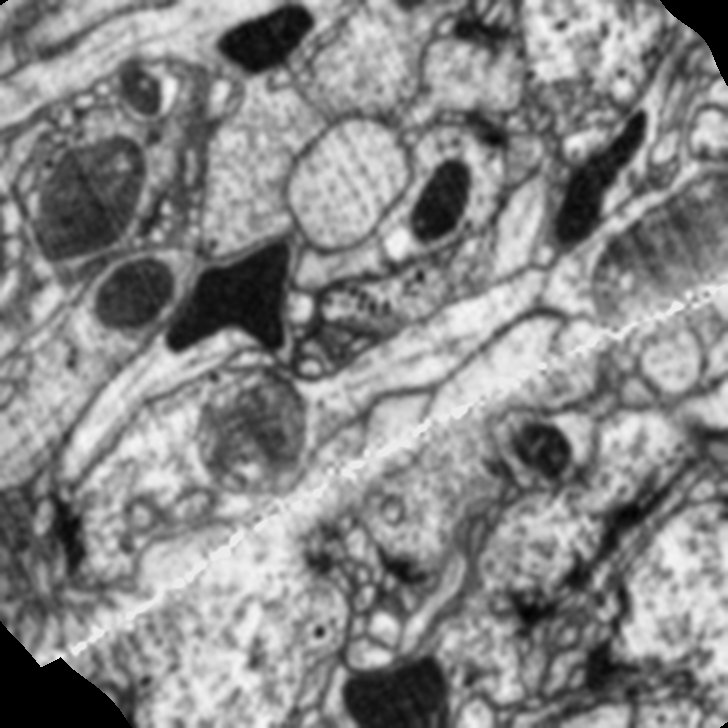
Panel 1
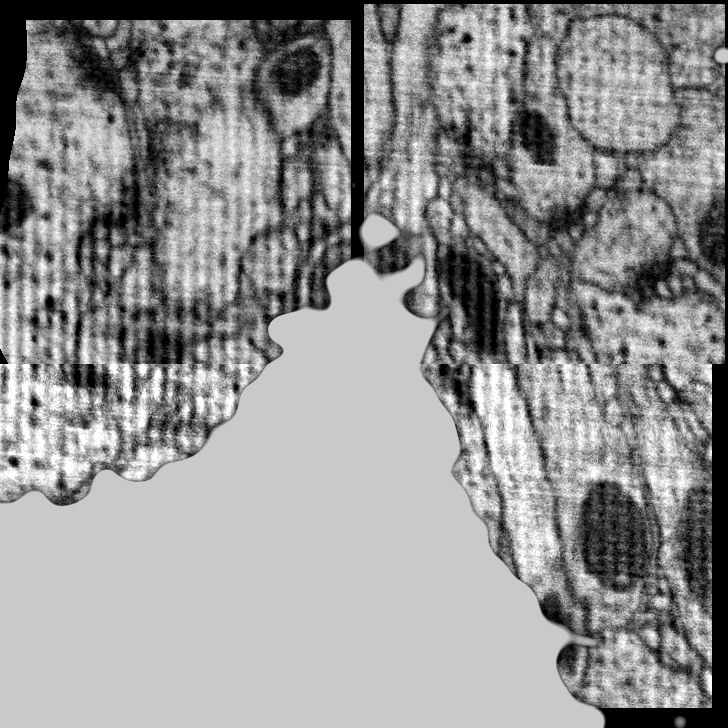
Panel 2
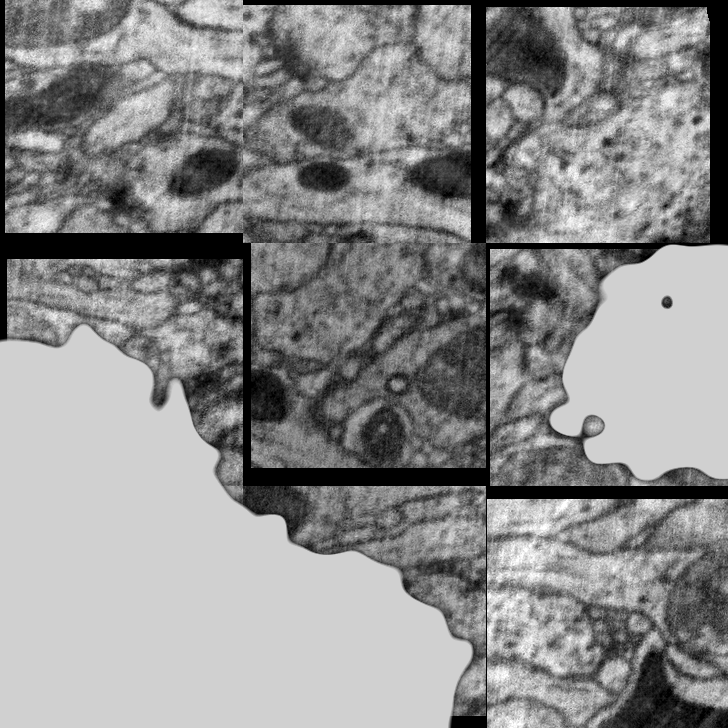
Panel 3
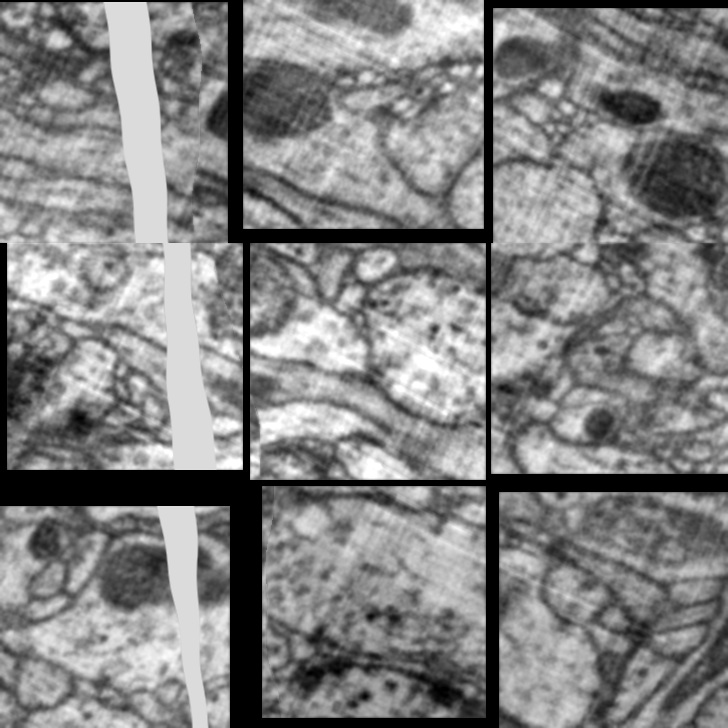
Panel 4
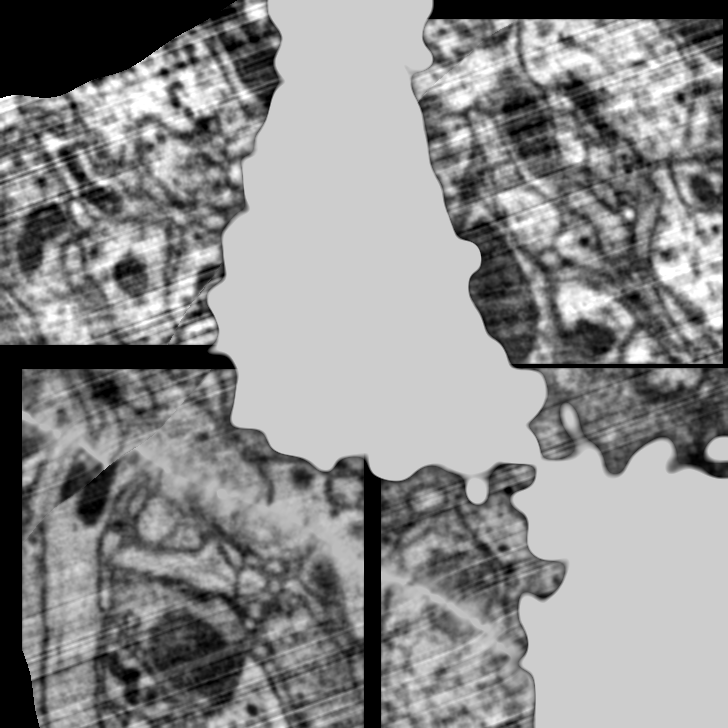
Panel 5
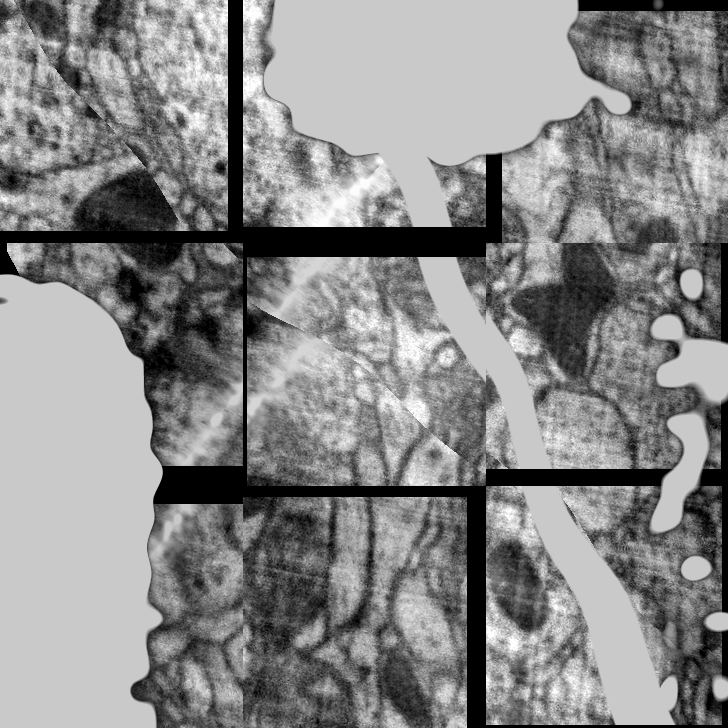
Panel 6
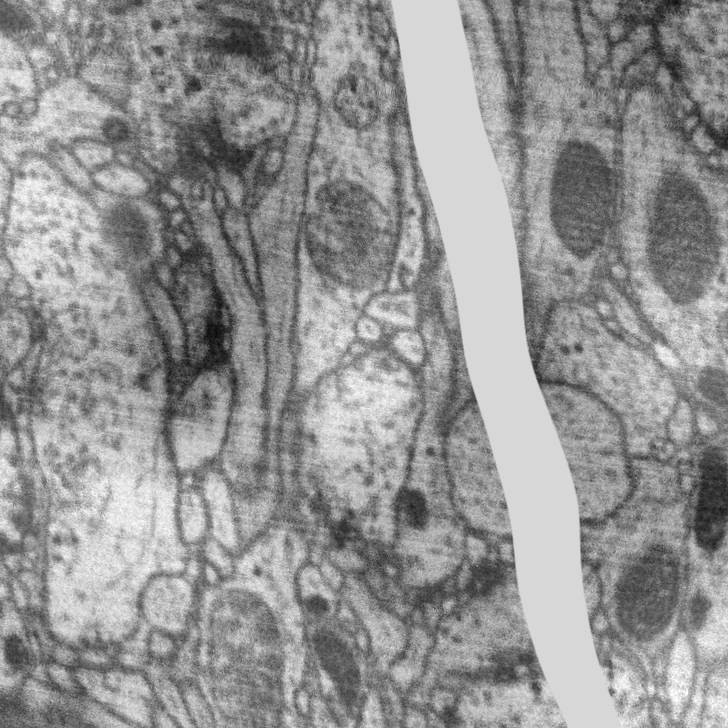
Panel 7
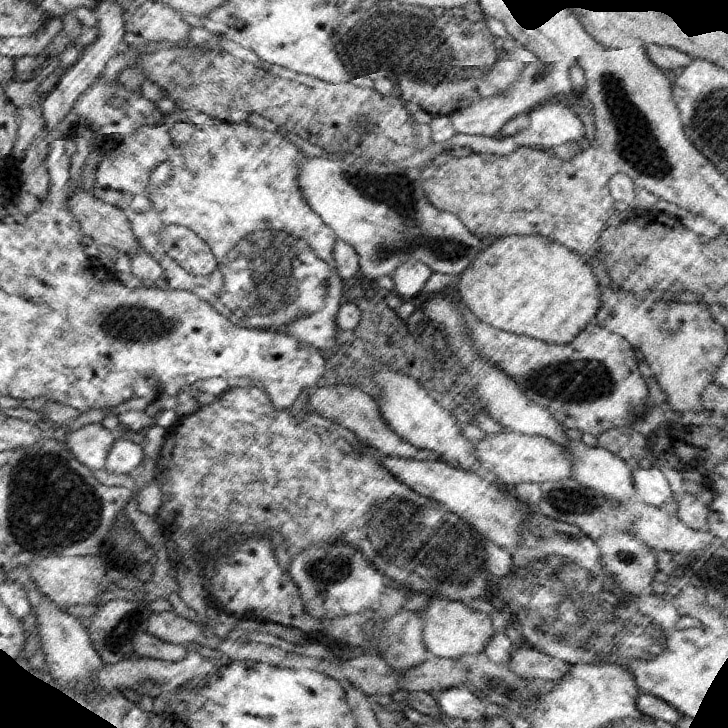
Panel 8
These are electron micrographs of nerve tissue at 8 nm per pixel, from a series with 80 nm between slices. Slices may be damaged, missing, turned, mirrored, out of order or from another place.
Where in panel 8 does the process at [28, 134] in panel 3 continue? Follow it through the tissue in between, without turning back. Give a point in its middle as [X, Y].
[652, 485]

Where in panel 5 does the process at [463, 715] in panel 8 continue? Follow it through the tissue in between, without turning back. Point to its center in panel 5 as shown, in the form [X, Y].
[571, 152]

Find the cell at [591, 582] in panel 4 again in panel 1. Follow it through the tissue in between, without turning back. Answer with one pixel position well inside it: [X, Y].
[672, 365]

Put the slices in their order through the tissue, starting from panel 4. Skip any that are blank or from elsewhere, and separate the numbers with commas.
4, 7, 2, 3, 1, 6, 8, 5

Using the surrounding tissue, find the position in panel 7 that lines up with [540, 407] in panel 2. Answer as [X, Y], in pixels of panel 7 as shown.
[530, 63]

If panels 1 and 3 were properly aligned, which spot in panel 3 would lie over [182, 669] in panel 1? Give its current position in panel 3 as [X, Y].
[681, 200]

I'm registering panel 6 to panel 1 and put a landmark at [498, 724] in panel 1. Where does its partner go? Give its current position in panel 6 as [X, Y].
[80, 271]

